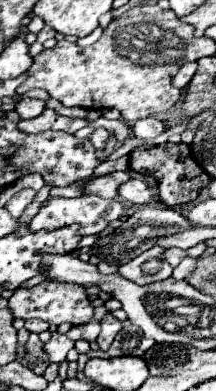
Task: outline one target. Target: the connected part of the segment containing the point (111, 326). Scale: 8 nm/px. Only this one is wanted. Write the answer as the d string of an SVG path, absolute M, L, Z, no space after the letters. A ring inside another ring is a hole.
M106 314L106 316L104 316L104 320L102 320L102 330L100 330L100 336L98 336L98 346L100 346L100 350L106 352L106 350L110 348L112 340L114 340L114 336L120 332L120 328L122 328L120 320L116 320L112 314Z

